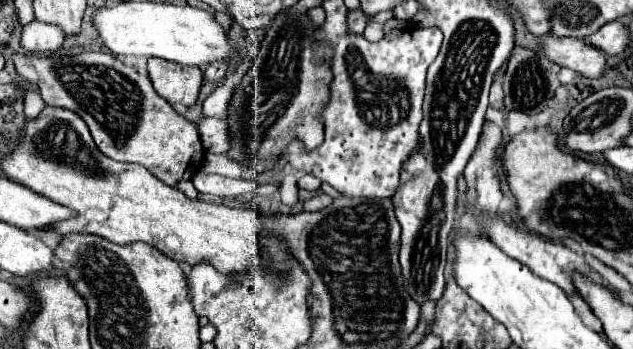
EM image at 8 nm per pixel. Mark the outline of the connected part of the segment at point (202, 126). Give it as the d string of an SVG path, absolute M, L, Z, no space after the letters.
M203 118L199 122L199 134L205 150L209 152L227 152L231 148L229 142L229 124L217 118Z

